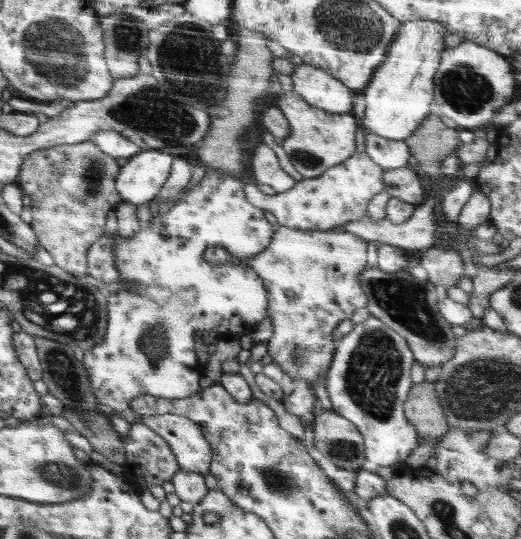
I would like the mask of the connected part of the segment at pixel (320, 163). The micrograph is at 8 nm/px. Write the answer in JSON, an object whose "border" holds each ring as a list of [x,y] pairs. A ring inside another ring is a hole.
{"border":[[[284,92],[278,96],[278,108],[289,124],[288,136],[282,142],[294,170],[303,179],[320,176],[329,168],[342,164],[356,151],[356,128],[358,119],[352,113],[334,114],[308,104],[296,92]]]}

